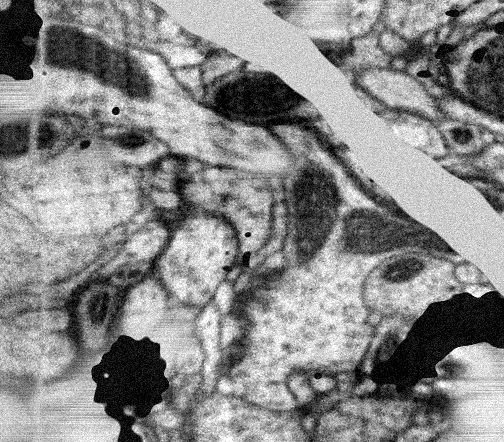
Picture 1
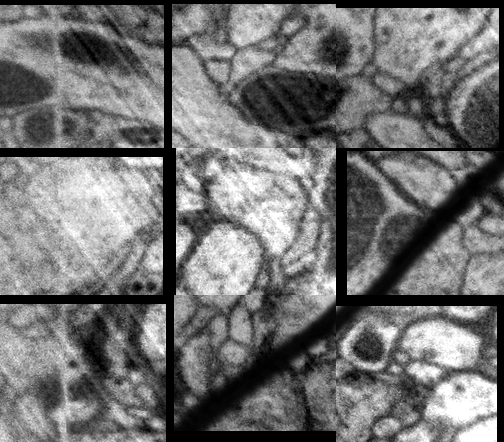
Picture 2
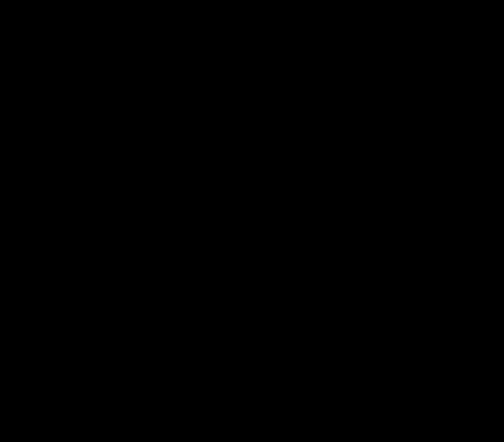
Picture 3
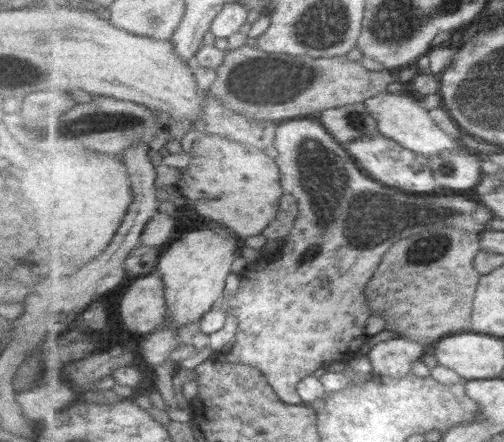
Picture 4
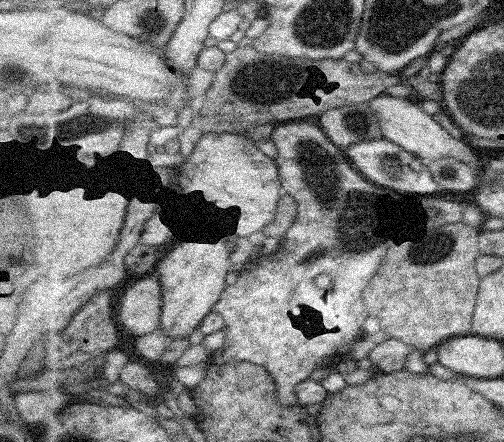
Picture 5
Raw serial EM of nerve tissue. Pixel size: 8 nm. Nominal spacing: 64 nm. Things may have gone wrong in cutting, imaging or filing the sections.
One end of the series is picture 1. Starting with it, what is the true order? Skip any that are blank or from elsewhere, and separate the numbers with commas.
1, 2, 4, 5

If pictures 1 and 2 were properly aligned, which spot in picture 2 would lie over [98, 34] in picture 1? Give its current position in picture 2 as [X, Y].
[115, 32]

